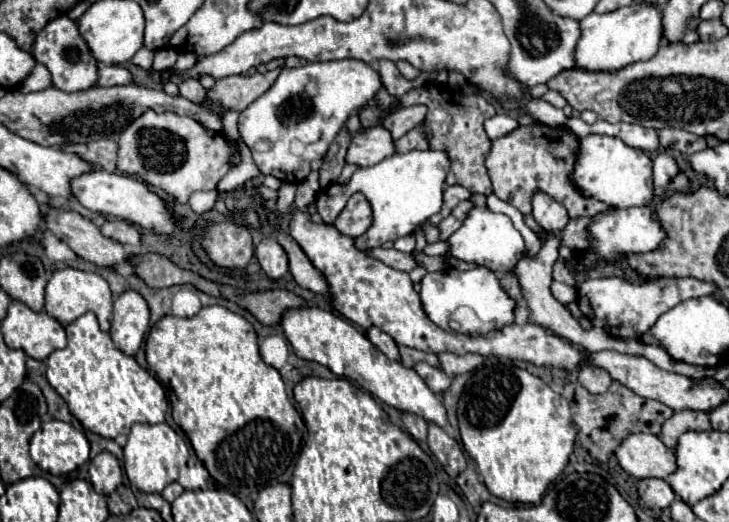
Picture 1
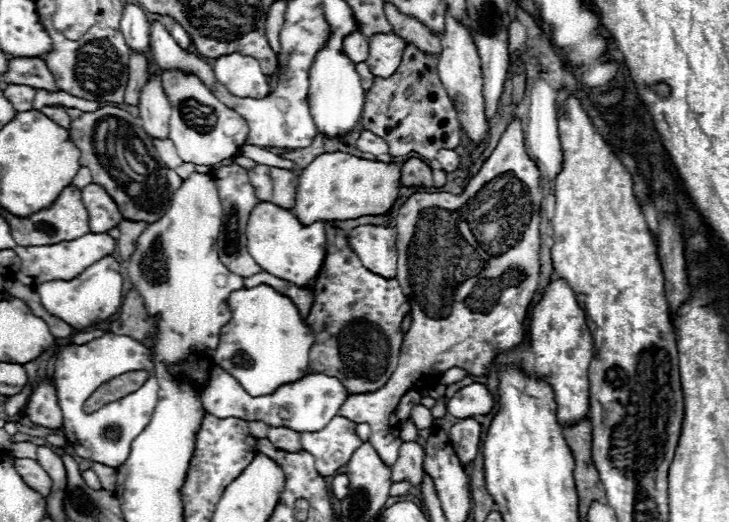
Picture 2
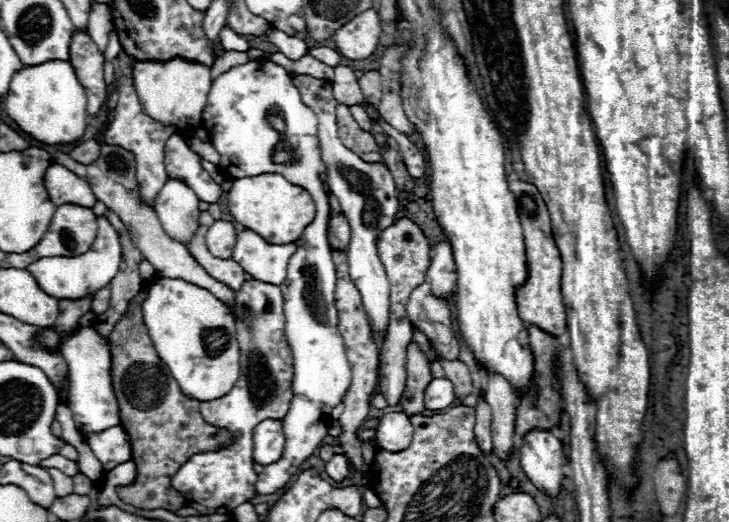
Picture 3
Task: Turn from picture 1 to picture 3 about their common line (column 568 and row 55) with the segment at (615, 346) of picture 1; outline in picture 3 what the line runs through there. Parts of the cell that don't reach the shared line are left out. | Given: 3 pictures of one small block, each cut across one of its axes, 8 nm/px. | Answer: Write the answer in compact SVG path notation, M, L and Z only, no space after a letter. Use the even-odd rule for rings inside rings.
M328 46L312 48L312 50L310 50L310 54L312 54L314 58L318 58L320 62L328 64L328 66L338 66L338 64L340 64L340 60L342 60L342 56L340 56L334 48L328 48Z

